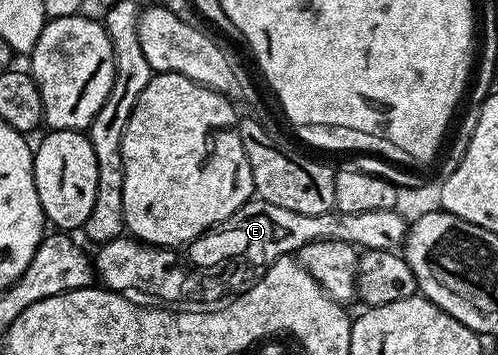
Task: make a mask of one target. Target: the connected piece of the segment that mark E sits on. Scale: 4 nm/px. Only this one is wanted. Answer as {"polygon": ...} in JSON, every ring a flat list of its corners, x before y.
{"polygon":[[249,200,221,225,213,226,208,233,187,243,189,264,196,270,204,270,204,279,197,286,184,286,184,258,180,252,149,246,131,236,115,238,97,249,100,251,94,254,94,274,107,289,157,294,161,298,157,299,164,304,180,304,176,302,183,298,188,304,212,304,215,298,245,294,249,279,263,274,274,260,295,255,307,242,342,240,364,250,395,251,403,243,409,228,400,213,399,209,394,209,361,214,303,214,290,212,290,208,278,208,278,204]]}

